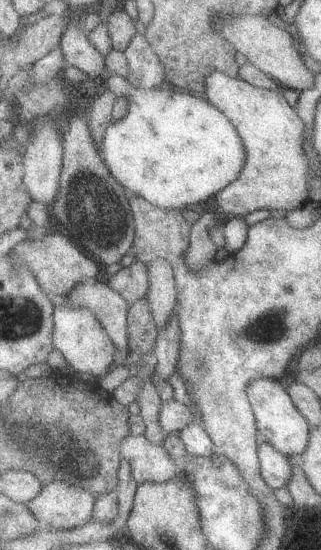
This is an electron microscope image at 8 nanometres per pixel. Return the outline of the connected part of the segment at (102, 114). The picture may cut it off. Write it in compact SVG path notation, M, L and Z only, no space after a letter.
M103 87L99 99L89 109L89 127L91 127L97 149L101 149L101 145L103 145L109 125L113 125L115 107L117 107L117 95L111 89Z

